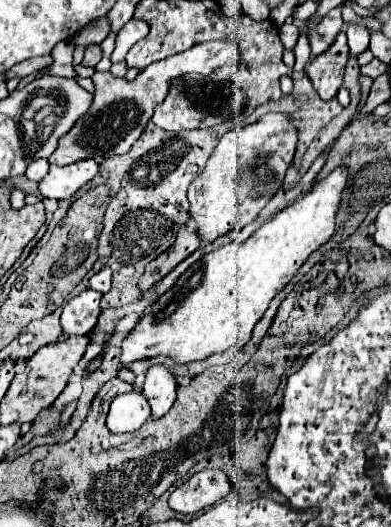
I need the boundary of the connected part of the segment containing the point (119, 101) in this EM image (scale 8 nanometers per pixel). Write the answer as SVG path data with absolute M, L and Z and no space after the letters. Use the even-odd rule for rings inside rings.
M206 41L204 49L186 49L178 55L166 57L162 61L150 63L146 69L138 73L136 79L128 81L124 77L114 77L110 71L96 71L90 79L94 83L94 101L92 107L84 117L80 117L74 127L58 139L56 151L48 157L48 163L54 165L70 165L82 159L94 157L112 157L124 155L130 151L134 141L142 135L146 123L150 121L158 103L162 103L168 95L168 89L174 79L182 77L184 73L198 73L208 77L218 67L238 67L240 53L238 45L232 41ZM200 61L204 69L200 69Z

